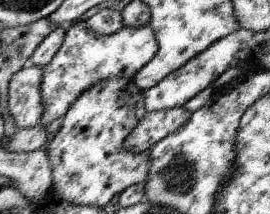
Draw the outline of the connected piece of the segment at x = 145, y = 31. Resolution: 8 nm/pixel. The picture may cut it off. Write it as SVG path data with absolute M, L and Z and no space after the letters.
M78 19L67 26L65 39L54 58L44 66L44 83L41 88L44 115L40 127L49 126L54 120L64 118L72 103L89 88L102 81L119 78L132 79L158 52L156 35L150 24L134 28L124 26L114 34L99 34L86 26L85 19Z

